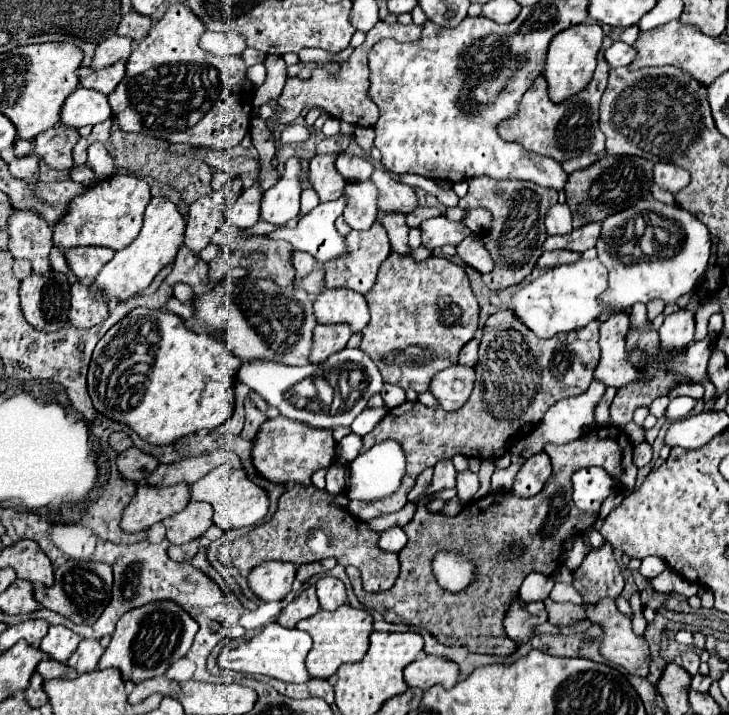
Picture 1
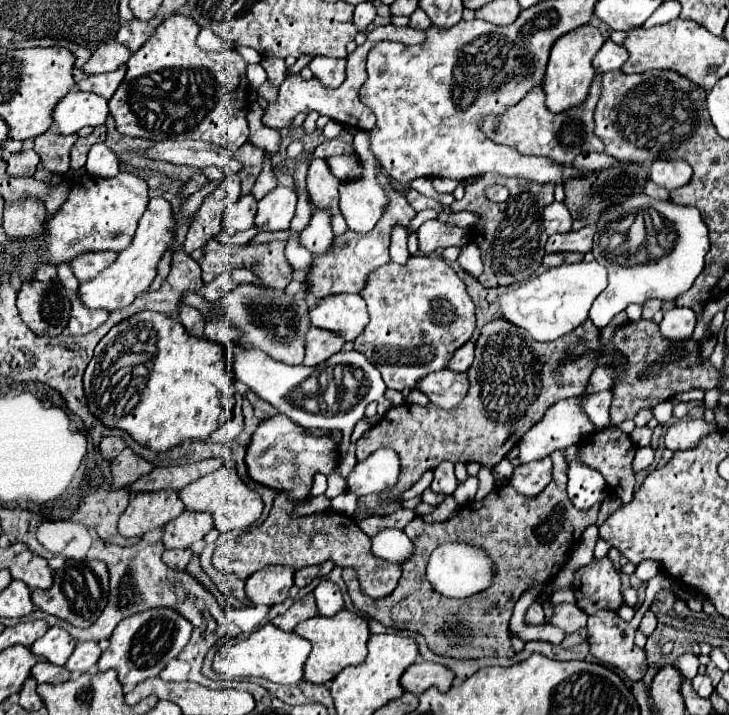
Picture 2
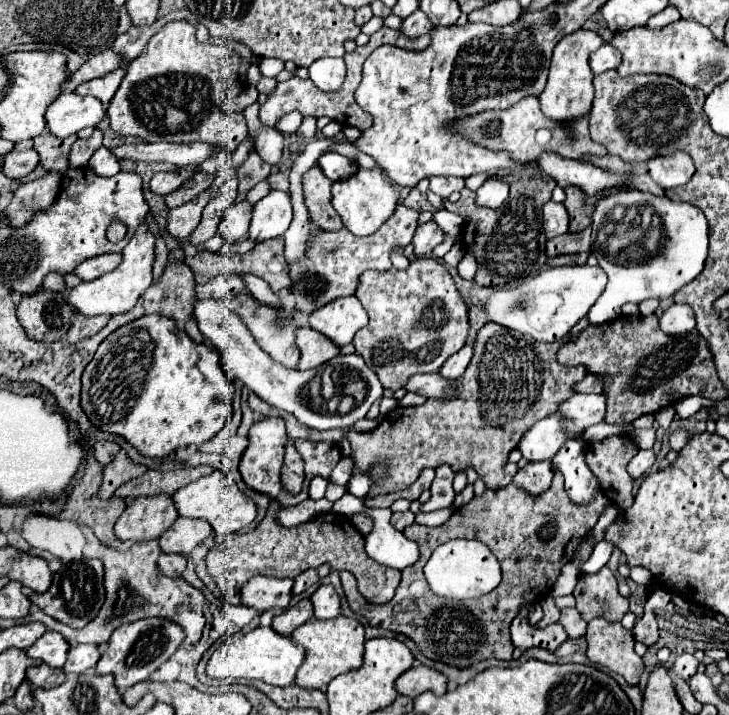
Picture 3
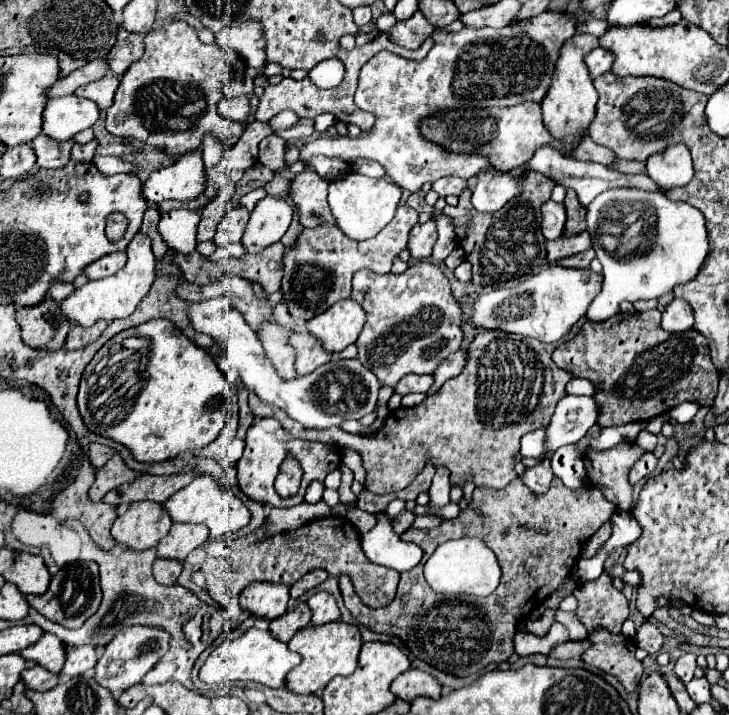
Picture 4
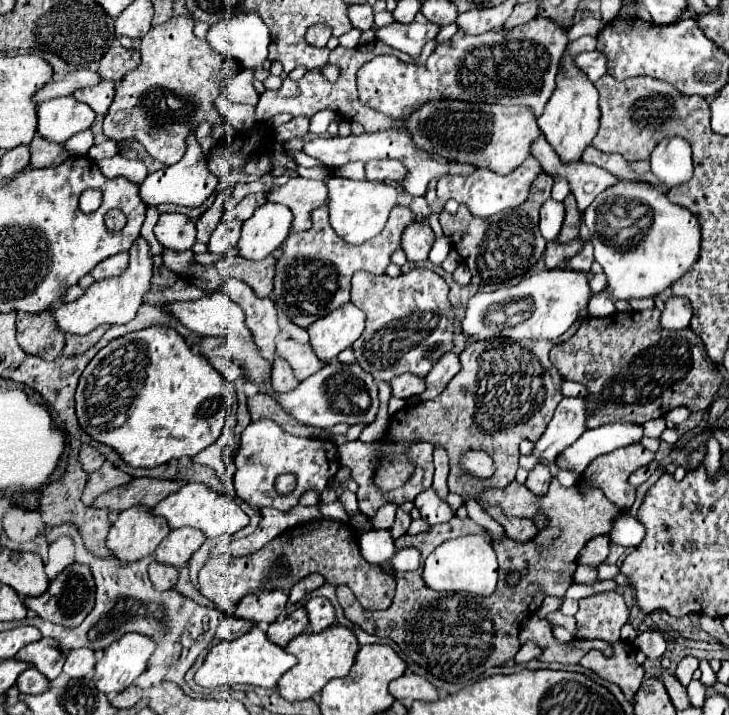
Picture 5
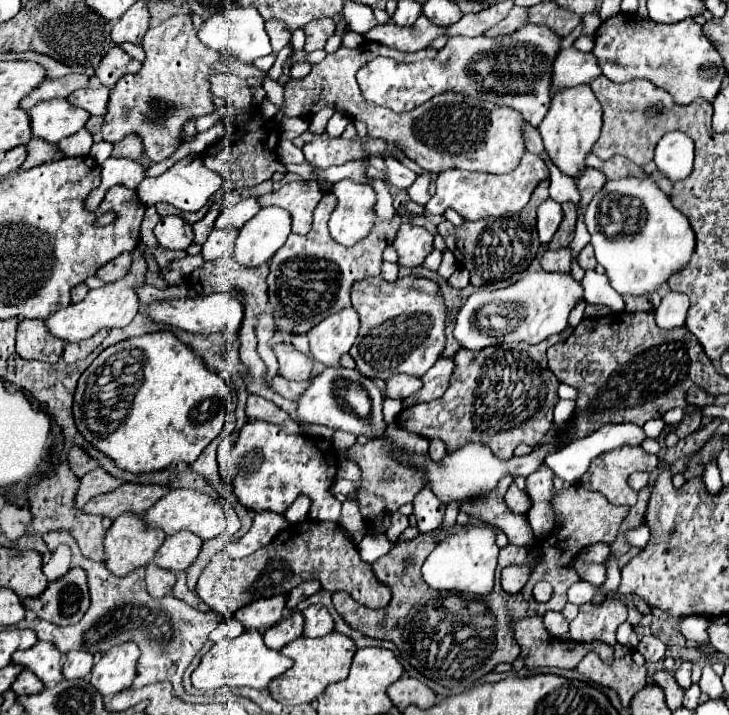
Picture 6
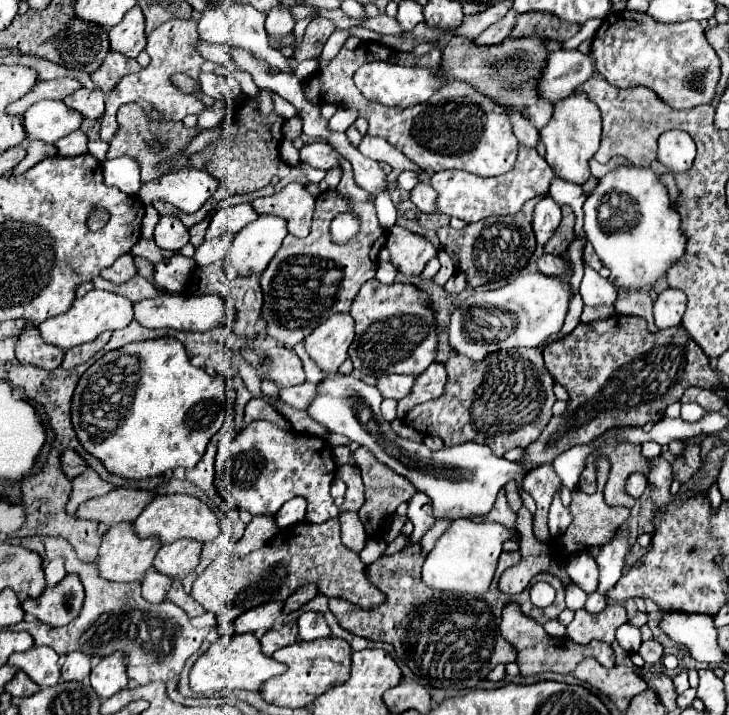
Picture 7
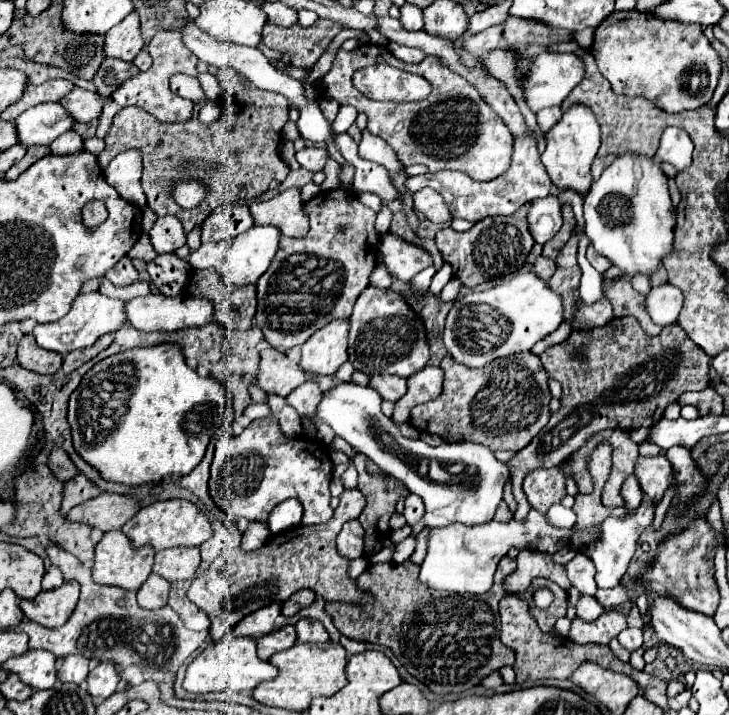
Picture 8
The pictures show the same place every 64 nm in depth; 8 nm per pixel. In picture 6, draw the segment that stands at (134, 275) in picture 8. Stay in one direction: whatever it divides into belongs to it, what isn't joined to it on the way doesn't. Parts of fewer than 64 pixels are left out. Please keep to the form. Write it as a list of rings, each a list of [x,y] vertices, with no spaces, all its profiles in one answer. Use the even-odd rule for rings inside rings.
[[[130,252],[120,254],[118,258],[114,258],[114,262],[108,262],[108,264],[104,264],[104,266],[100,266],[100,268],[96,270],[96,276],[98,276],[100,280],[104,280],[104,282],[114,282],[114,280],[122,278],[122,276],[128,272],[130,262],[132,262]]]

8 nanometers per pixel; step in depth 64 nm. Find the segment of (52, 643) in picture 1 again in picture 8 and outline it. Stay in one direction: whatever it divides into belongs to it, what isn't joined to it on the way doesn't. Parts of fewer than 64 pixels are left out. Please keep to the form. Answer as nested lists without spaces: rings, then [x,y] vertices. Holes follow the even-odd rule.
[[[28,650],[26,654],[8,658],[2,668],[18,674],[34,690],[52,688],[56,682],[56,658],[48,650]]]

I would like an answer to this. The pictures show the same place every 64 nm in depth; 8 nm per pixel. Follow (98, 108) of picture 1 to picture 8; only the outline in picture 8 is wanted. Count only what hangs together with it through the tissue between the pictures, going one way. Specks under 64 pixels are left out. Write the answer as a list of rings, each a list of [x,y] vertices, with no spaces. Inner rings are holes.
[[[44,102],[28,108],[16,118],[16,130],[22,144],[52,144],[60,134],[72,130],[74,118],[60,102]]]

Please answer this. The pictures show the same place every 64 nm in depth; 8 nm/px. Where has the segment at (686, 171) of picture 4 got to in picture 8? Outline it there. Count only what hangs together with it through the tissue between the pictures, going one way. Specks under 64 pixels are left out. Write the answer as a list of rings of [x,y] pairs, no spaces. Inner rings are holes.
[[[666,128],[660,140],[658,158],[672,164],[676,170],[684,170],[692,162],[694,142],[682,128]]]

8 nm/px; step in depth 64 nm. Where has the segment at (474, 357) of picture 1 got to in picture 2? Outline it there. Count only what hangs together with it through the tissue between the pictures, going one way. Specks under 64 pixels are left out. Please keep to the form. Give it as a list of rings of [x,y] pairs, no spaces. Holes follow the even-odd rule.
[[[466,342],[466,346],[462,346],[462,350],[458,350],[458,354],[454,354],[454,358],[450,360],[450,370],[456,372],[466,372],[474,362],[474,342]]]

